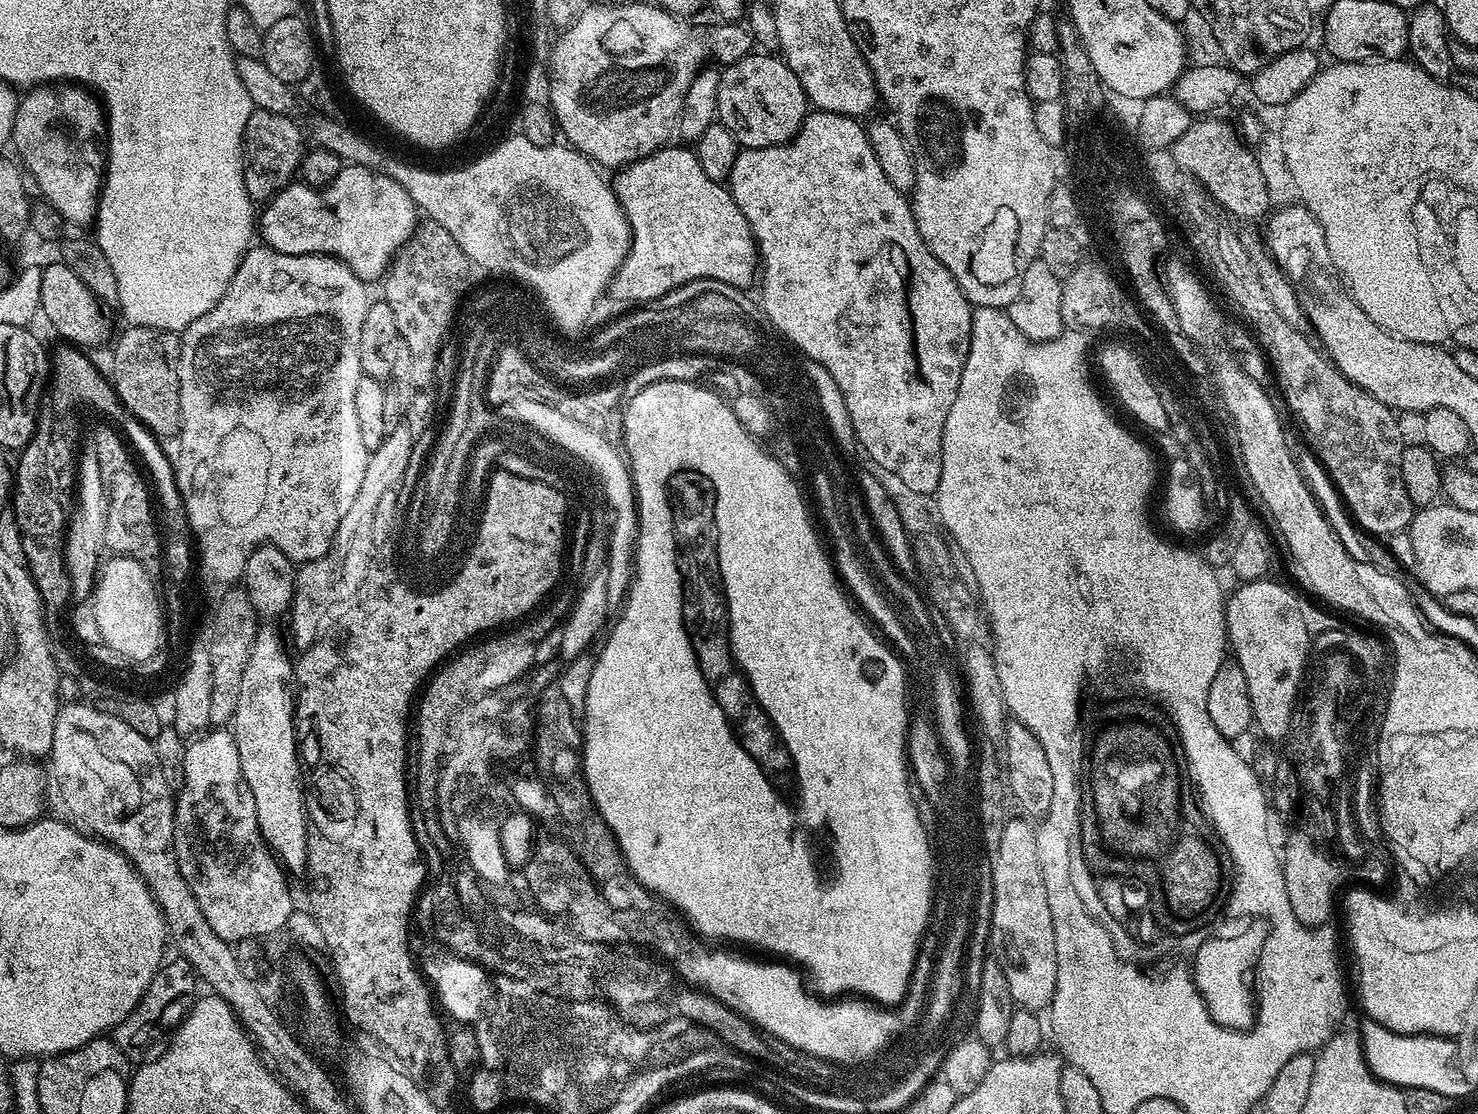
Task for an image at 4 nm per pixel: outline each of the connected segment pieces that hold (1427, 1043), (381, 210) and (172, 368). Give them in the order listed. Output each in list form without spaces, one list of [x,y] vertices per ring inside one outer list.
[[[1364,1018],[1361,1021],[1358,1031],[1364,1057],[1377,1080],[1394,1084],[1401,1090],[1422,1087],[1455,1098],[1460,1096],[1462,1081],[1455,1040],[1444,1036],[1407,1036],[1382,1026],[1377,1020]]]
[[[357,164],[341,167],[340,173],[324,188],[312,188],[303,182],[287,184],[263,208],[258,216],[258,236],[267,247],[295,256],[334,256],[365,282],[383,277],[393,256],[412,237],[418,223],[416,204],[402,185]]]
[[[128,326],[112,348],[110,379],[127,415],[142,421],[157,438],[180,435],[180,336],[161,328]]]

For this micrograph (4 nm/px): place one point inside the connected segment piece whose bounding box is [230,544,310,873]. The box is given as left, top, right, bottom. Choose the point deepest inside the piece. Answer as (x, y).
(264, 726)

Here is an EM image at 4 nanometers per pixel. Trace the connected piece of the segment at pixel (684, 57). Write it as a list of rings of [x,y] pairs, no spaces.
[[[659,3],[652,4],[592,4],[583,9],[580,15],[565,27],[560,37],[551,45],[550,53],[555,57],[553,61],[553,85],[552,97],[553,106],[556,107],[556,117],[564,124],[563,139],[567,141],[576,151],[587,156],[593,164],[601,169],[619,170],[625,164],[634,164],[637,160],[646,158],[650,154],[656,153],[659,148],[665,147],[669,143],[668,135],[673,135],[674,125],[677,116],[682,110],[682,102],[686,98],[686,90],[690,90],[690,82],[699,74],[700,69],[705,67],[708,56],[708,40],[696,28],[688,25],[687,19],[681,18],[675,12],[668,12],[660,7]]]

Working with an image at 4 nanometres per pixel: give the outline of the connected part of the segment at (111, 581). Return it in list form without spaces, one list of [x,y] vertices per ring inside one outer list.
[[[118,556],[103,561],[96,577],[96,606],[100,618],[97,629],[103,631],[102,644],[108,645],[111,650],[118,650],[123,658],[134,662],[151,661],[160,643],[166,640],[160,626],[160,616],[154,614],[152,588],[144,581],[146,571],[131,557]]]

